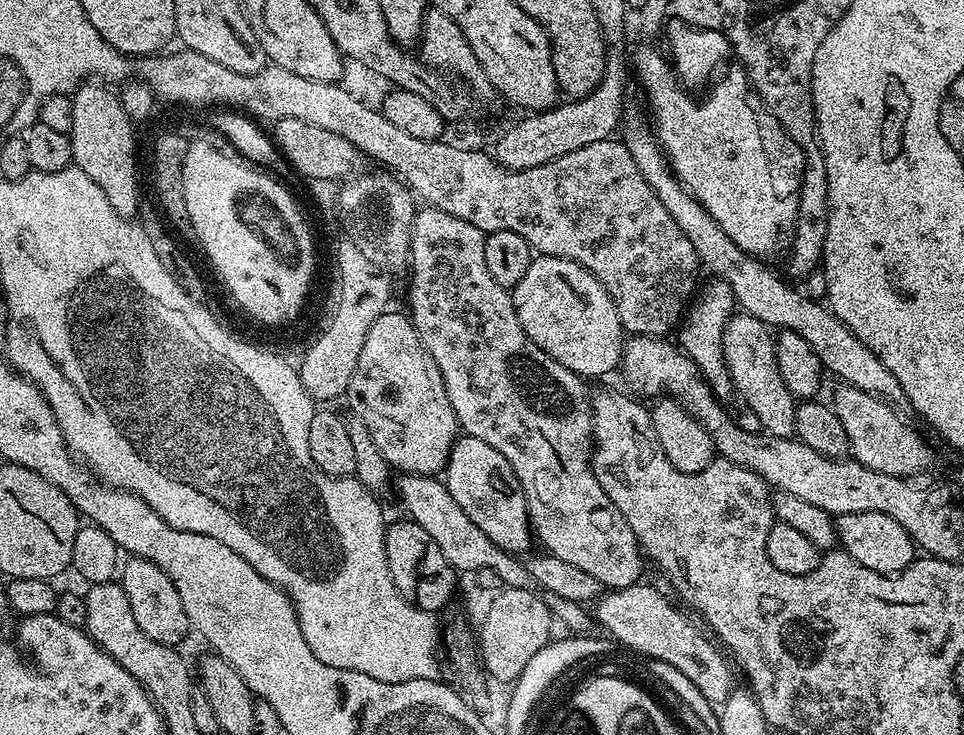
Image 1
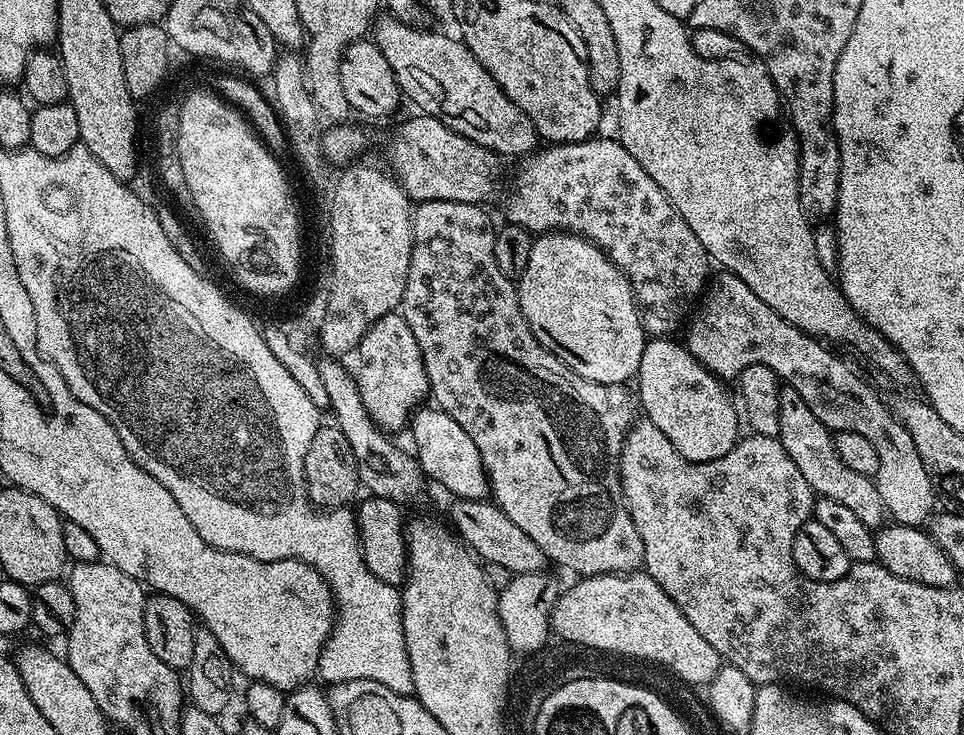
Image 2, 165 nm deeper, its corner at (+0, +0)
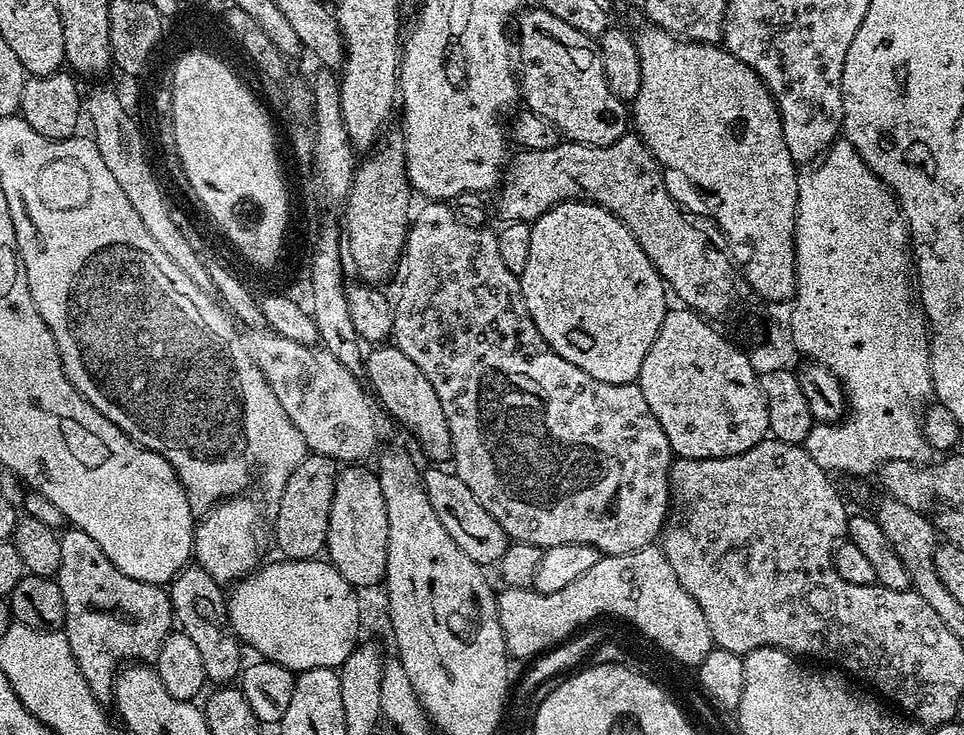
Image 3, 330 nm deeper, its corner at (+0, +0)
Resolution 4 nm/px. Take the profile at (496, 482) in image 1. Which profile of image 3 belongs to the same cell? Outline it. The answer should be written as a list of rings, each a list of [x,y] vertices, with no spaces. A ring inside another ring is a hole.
[[[376,346],[372,353],[367,353],[362,369],[363,375],[368,375],[367,385],[372,386],[371,391],[385,413],[388,411],[398,423],[412,428],[421,450],[432,459],[429,461],[447,461],[452,454],[450,426],[446,422],[446,414],[442,414],[438,394],[434,394],[434,386],[430,386],[430,378],[426,378],[426,374],[422,374],[422,370],[418,370],[418,366],[414,366],[414,362],[410,362],[400,348],[384,347],[388,346]]]

